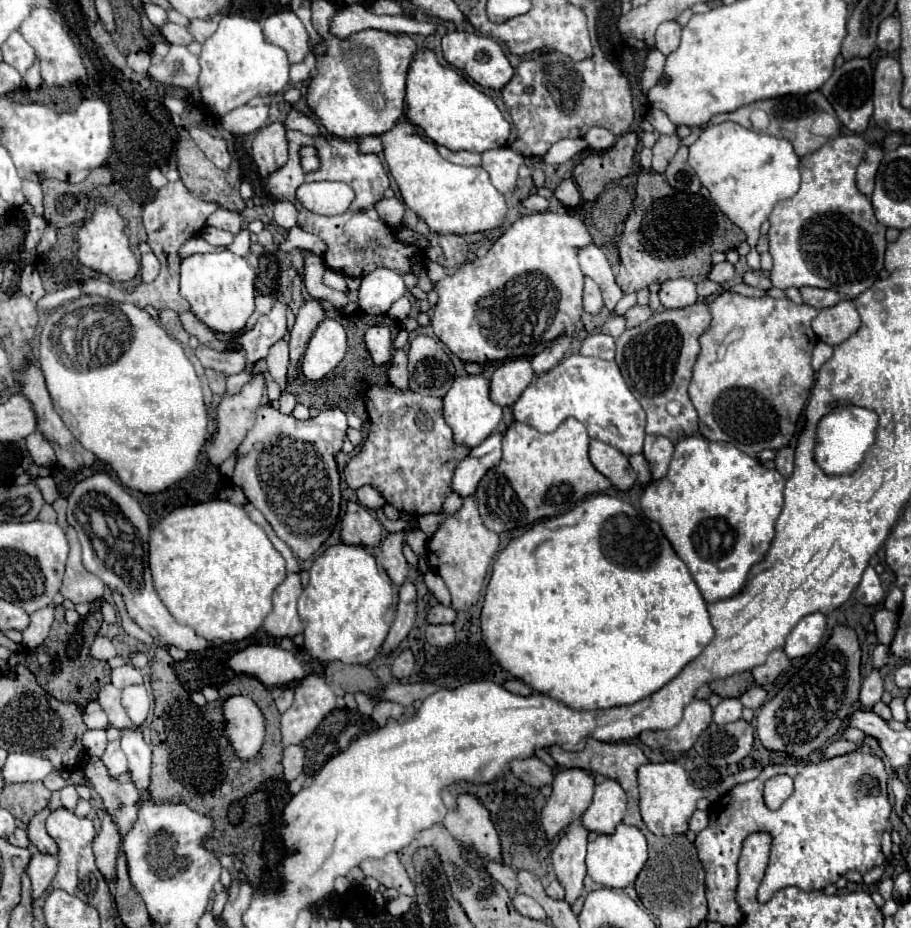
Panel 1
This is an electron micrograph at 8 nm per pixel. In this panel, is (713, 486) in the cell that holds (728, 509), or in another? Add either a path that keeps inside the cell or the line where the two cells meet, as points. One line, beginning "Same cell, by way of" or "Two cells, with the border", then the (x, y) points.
Same cell, by way of (721, 499)

